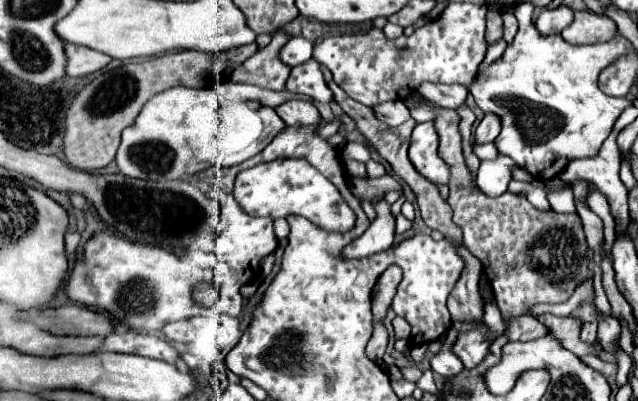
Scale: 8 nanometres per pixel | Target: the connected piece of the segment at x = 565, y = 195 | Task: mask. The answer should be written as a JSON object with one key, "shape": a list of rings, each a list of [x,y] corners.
{"shape":[[[541,180],[541,184],[543,184],[543,188],[547,192],[547,200],[555,212],[575,212],[571,184],[565,184],[563,188],[555,188],[555,190],[547,188],[547,184],[551,184],[551,180]]]}

